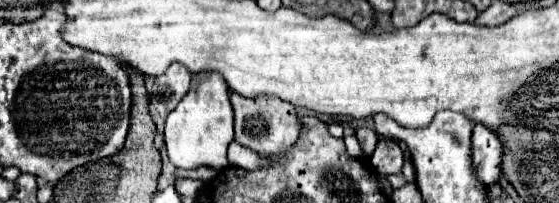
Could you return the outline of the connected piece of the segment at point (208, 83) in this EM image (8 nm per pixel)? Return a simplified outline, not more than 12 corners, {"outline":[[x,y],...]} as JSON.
{"outline":[[193,75],[165,120],[171,164],[229,166],[229,88]]}

